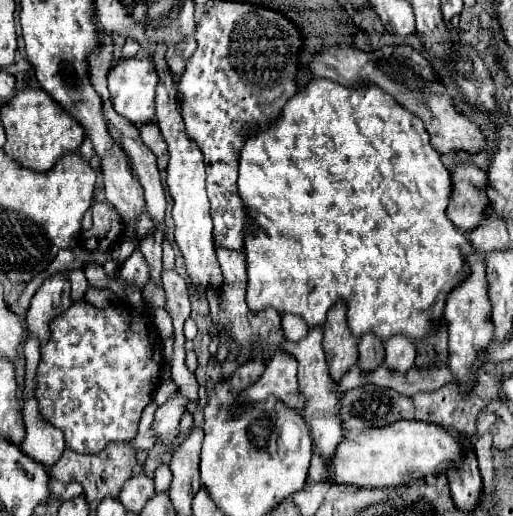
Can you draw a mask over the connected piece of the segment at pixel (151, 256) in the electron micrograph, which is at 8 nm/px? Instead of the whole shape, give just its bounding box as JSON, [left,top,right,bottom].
[141,226,165,284]

